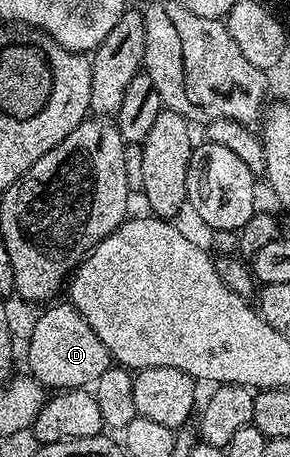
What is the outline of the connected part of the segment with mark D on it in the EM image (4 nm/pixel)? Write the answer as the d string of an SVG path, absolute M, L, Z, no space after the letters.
M63 301L63 303L59 303L59 304L58 303L59 302L56 302L54 305L51 305L51 306L56 305L56 307L51 307L48 309L48 311L41 312L39 315L39 320L37 320L36 323L33 324L31 327L31 336L29 336L27 339L27 367L26 367L26 370L29 372L30 375L33 376L33 378L35 378L35 380L37 382L43 384L44 388L47 388L47 389L87 389L87 388L90 388L97 381L97 377L101 377L101 373L105 373L105 369L107 367L112 366L113 360L112 360L111 354L108 353L107 350L105 349L105 345L101 341L101 337L97 337L97 333L93 333L93 329L89 329L89 325L85 321L85 317L81 317L81 313L79 312L79 310L77 310L76 307L72 307L70 302L67 302L67 301Z

